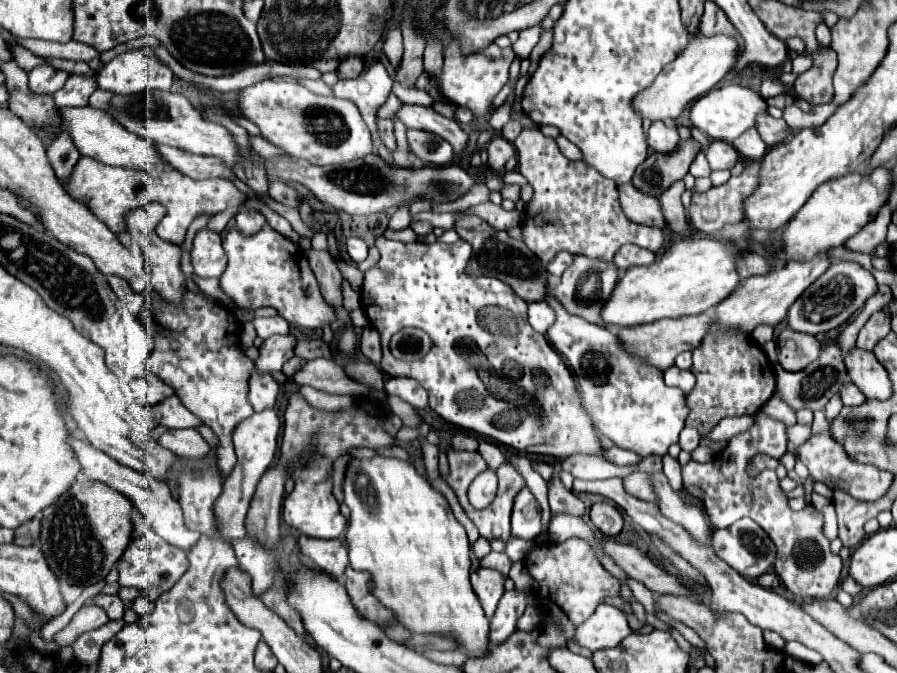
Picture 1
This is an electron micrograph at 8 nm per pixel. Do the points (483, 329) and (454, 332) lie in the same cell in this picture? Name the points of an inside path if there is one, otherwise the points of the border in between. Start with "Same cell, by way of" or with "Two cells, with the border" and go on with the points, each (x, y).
Same cell, by way of (455, 333)

